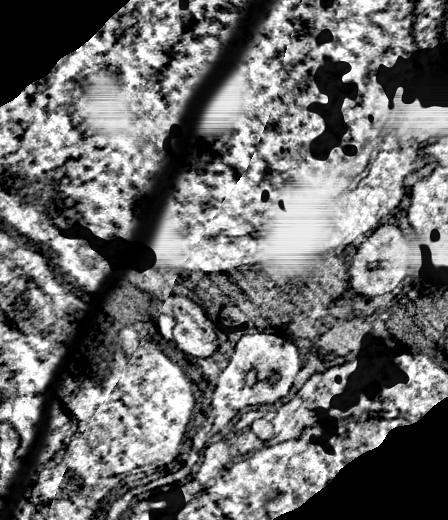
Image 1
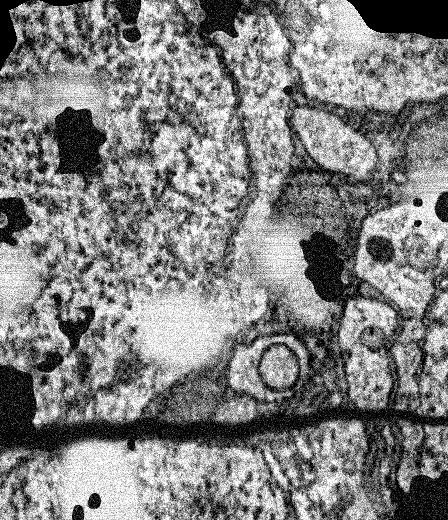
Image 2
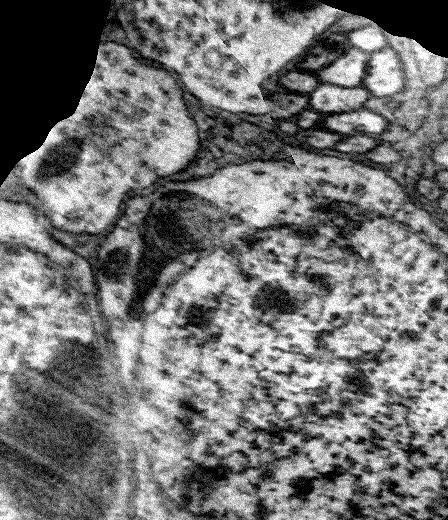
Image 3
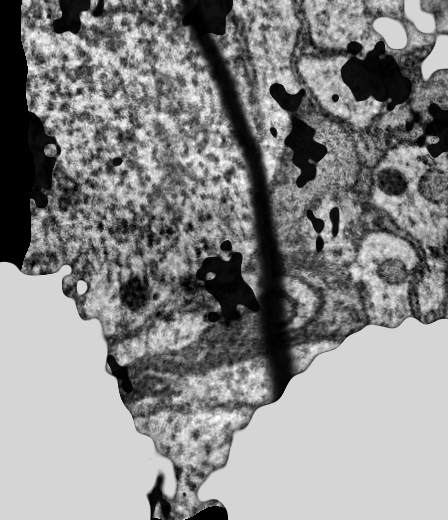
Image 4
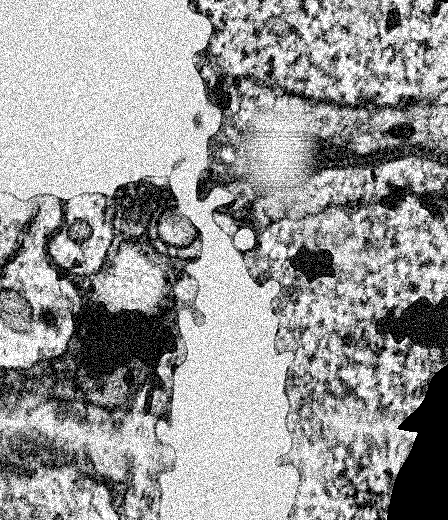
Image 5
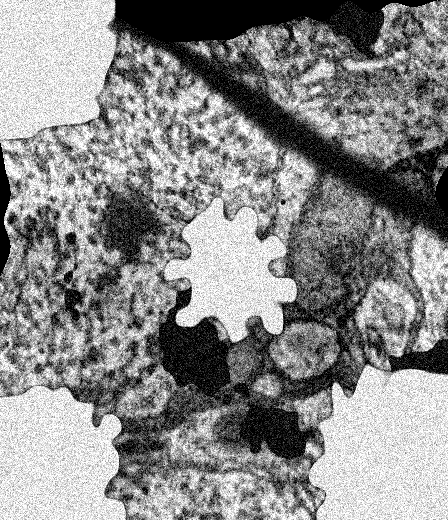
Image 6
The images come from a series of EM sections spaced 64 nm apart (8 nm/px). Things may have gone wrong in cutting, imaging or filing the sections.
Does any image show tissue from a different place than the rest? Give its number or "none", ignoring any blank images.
3

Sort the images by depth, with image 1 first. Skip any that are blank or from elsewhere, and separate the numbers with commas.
1, 6, 4, 2, 5

